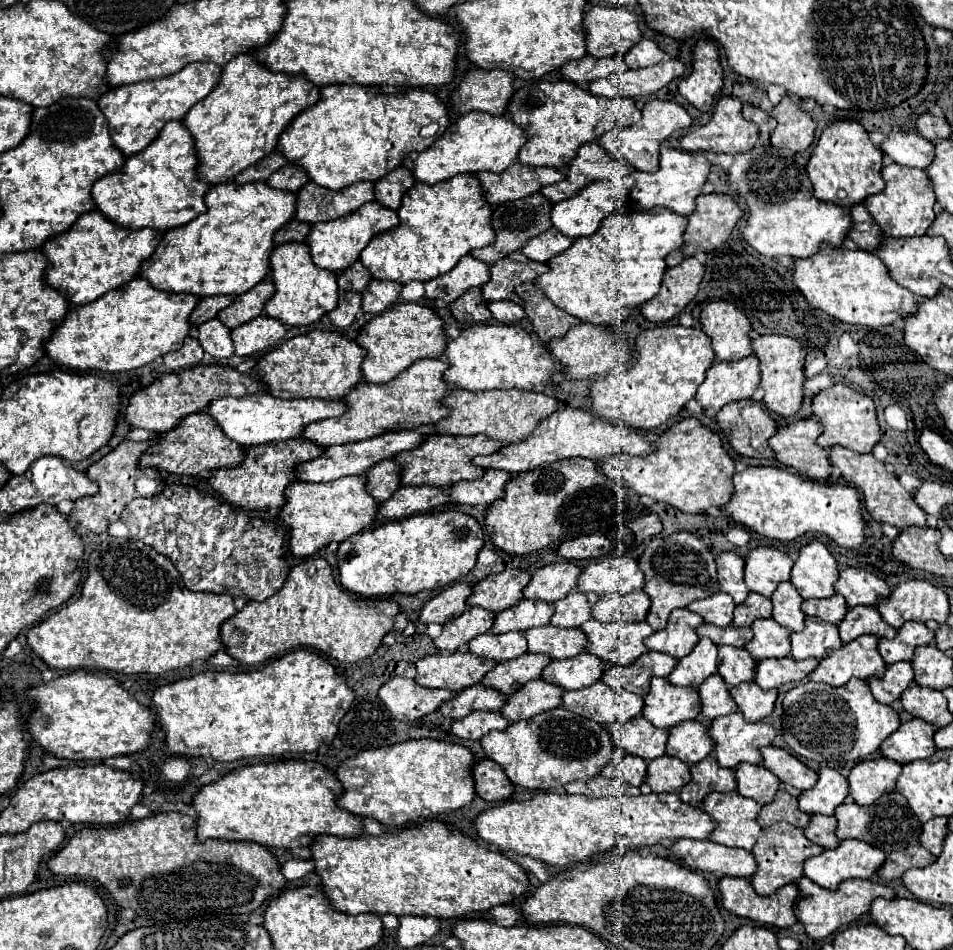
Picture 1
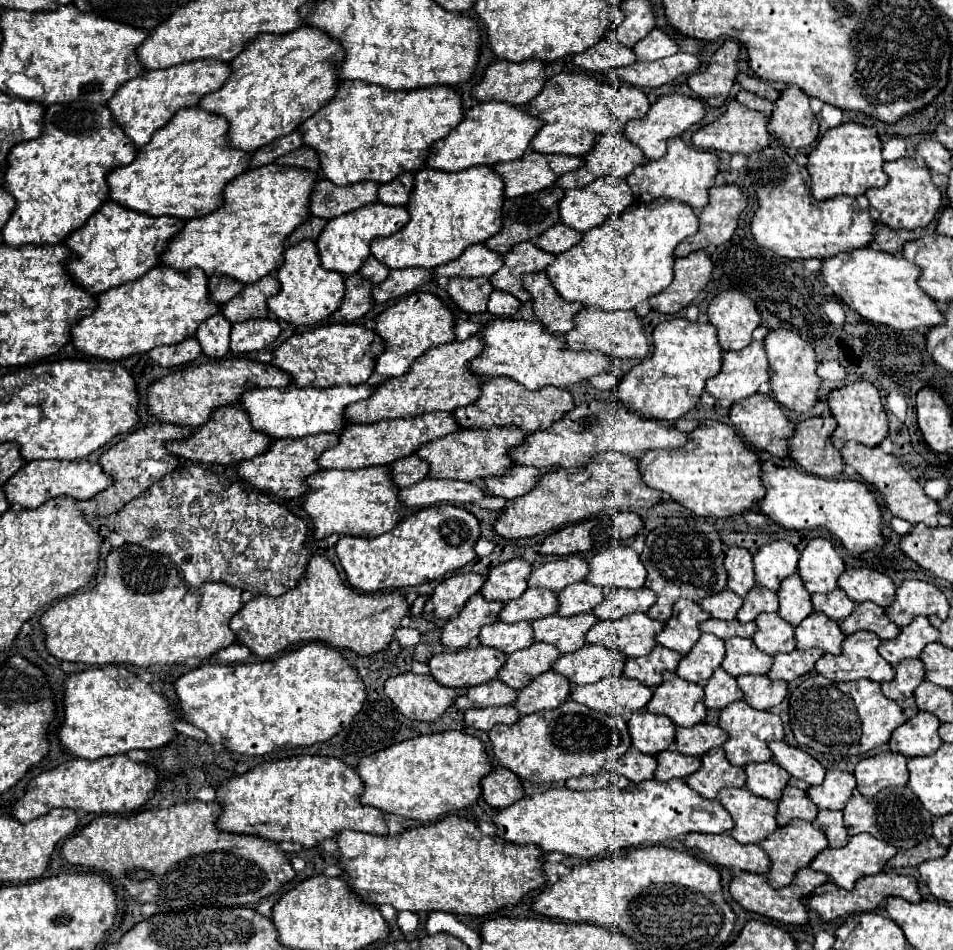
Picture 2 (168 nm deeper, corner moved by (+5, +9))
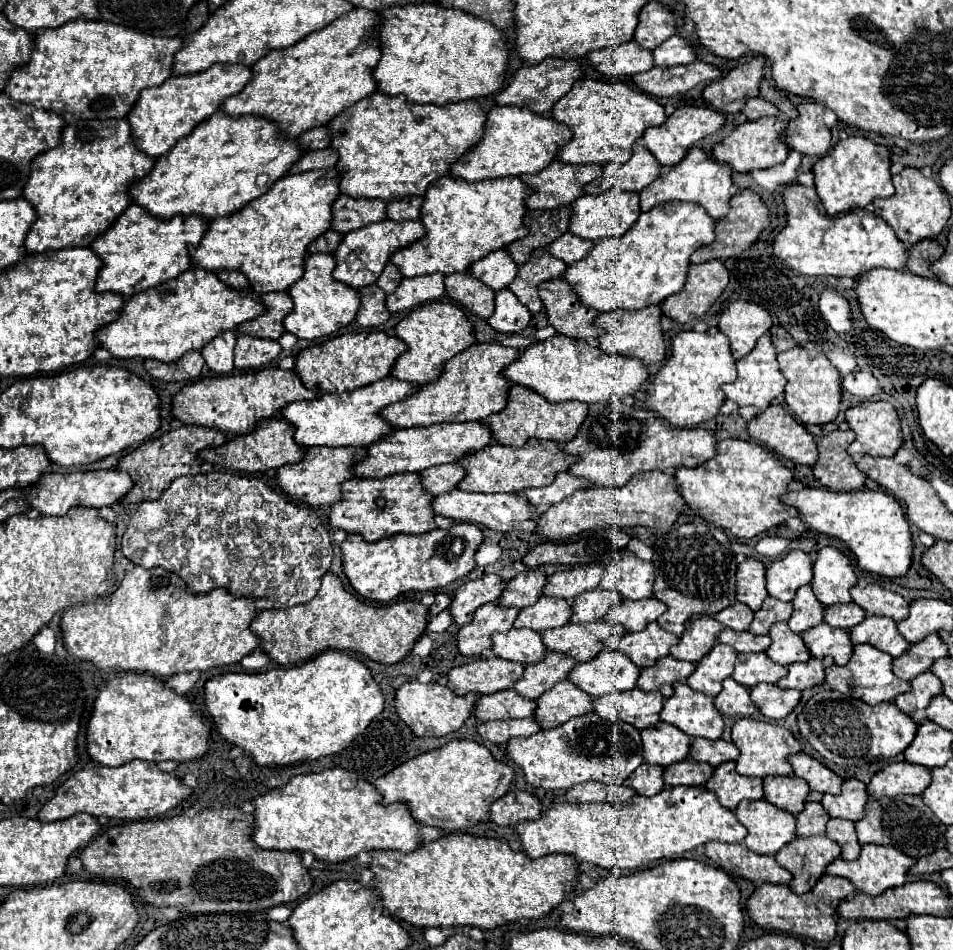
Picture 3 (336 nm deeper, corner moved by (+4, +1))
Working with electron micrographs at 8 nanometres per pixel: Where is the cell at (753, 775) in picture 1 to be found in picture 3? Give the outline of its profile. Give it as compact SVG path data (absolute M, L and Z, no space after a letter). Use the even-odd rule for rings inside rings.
M766 777L764 779L764 799L772 805L798 815L800 809L804 809L806 797L810 793L810 787L800 777Z

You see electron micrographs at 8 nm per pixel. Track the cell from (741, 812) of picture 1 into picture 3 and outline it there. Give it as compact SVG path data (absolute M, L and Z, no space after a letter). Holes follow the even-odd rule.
M742 801L736 809L738 821L748 829L748 837L744 839L746 847L754 853L764 855L776 855L786 843L796 839L796 817L784 809L778 809L776 805L768 801Z

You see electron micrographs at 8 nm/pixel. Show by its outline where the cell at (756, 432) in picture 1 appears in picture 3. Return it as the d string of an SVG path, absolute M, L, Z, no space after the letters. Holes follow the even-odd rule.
M770 405L764 413L748 423L748 433L770 451L800 463L814 465L818 461L816 439L808 429L798 423L784 407Z

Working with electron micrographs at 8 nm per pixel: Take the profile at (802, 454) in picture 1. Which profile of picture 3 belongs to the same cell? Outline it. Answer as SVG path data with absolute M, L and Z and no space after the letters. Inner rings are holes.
M834 431L818 441L820 461L814 465L814 477L834 491L856 491L864 487L866 475L860 473L848 453L848 445L856 439L854 431Z

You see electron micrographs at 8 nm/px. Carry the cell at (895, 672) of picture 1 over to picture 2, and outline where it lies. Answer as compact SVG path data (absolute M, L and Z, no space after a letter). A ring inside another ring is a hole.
M907 659L895 667L895 681L881 683L881 693L893 701L903 701L913 695L915 685L923 679L923 663L919 659Z

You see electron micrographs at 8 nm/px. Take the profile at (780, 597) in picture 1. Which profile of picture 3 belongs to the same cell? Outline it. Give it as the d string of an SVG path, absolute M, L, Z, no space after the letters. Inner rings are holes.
M804 585L802 589L798 589L796 599L792 603L794 603L794 613L788 621L788 625L794 633L804 633L806 629L812 629L824 621L822 619L824 617L824 605L816 599L810 585Z

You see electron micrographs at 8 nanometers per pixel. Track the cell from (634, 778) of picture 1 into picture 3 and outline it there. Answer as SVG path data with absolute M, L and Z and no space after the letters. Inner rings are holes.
M642 763L630 777L628 777L628 785L644 797L652 797L656 793L660 793L664 789L664 779L662 779L664 767L658 765L648 765Z

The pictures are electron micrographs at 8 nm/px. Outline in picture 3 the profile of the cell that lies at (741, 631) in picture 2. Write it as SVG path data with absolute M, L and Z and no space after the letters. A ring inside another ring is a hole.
M724 629L718 635L718 643L726 643L734 647L738 653L764 653L772 639L768 635L754 635L750 631L732 631Z

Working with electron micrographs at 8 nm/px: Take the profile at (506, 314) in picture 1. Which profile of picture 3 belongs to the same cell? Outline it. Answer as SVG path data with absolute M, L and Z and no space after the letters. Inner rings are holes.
M506 287L496 293L496 307L488 323L500 333L516 333L528 327L530 311L518 301L518 297Z

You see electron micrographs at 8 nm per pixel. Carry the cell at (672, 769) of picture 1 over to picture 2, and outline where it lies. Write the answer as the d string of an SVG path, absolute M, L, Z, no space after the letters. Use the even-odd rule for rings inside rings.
M667 749L655 755L657 759L657 769L655 769L655 779L657 781L669 781L669 779L685 779L691 773L695 773L701 765L699 757L689 757L683 755L675 749Z

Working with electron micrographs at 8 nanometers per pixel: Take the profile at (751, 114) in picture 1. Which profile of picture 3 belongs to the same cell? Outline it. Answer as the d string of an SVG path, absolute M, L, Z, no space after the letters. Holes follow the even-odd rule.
M754 97L754 99L750 99L750 101L744 105L742 115L744 115L748 121L756 121L756 119L768 117L768 115L774 115L774 117L776 117L776 115L778 115L778 107L776 107L774 103L770 103L770 101L762 99L762 97Z

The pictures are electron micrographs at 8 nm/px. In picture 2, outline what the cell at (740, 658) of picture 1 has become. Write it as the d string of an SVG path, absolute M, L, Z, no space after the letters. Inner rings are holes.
M731 637L725 641L725 659L721 667L731 677L759 675L771 669L771 661L773 657L767 653L761 653L751 639Z

